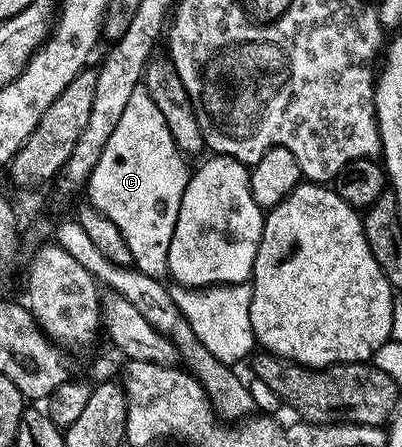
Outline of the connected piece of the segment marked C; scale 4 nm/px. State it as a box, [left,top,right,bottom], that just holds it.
[87,88,191,279]

